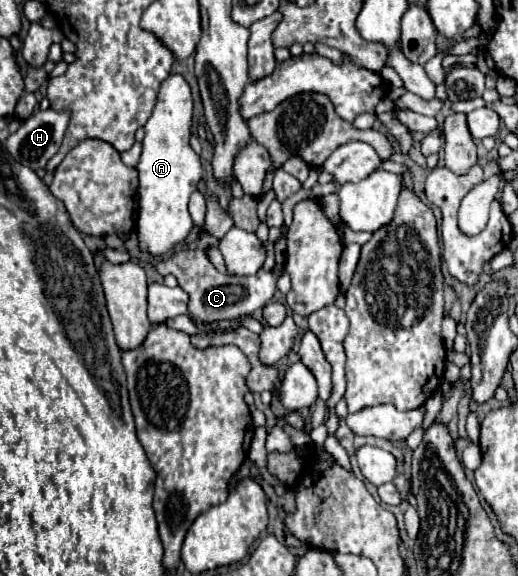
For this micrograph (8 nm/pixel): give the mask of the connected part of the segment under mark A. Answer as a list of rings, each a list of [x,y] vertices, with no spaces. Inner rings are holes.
[[[180,73],[168,75],[160,89],[154,111],[144,125],[144,141],[142,141],[142,157],[138,163],[140,173],[140,187],[138,187],[138,221],[136,221],[136,235],[140,245],[154,253],[162,255],[170,247],[180,245],[190,229],[192,219],[188,213],[188,199],[198,189],[198,181],[202,177],[200,157],[190,147],[192,135],[192,91],[186,79]]]

